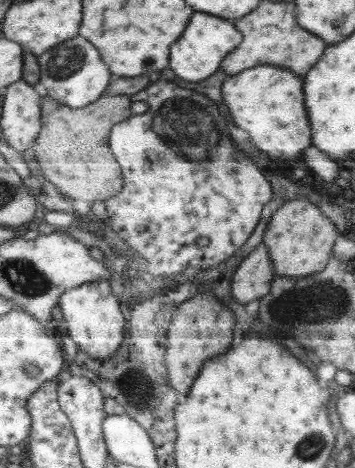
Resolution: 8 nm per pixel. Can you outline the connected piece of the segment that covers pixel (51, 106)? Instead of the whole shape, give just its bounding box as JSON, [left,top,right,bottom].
[34,95,134,205]

